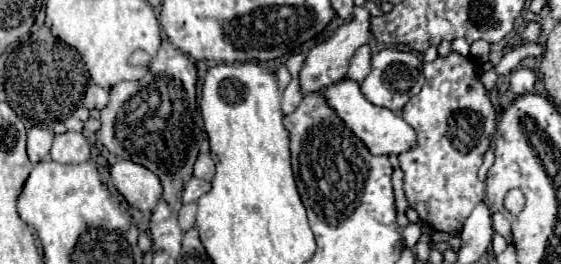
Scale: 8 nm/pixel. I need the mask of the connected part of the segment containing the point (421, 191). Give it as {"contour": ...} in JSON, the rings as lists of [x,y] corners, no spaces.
{"contour":[[[451,52],[447,58],[437,58],[431,64],[423,66],[425,86],[413,96],[405,108],[401,110],[401,118],[415,130],[417,146],[399,154],[401,170],[405,172],[405,196],[409,206],[417,210],[419,218],[431,228],[447,234],[459,234],[463,222],[471,214],[471,210],[485,198],[485,182],[477,178],[477,170],[483,164],[483,154],[487,152],[493,132],[495,132],[495,108],[481,84],[481,64],[465,58],[457,52]]]}

